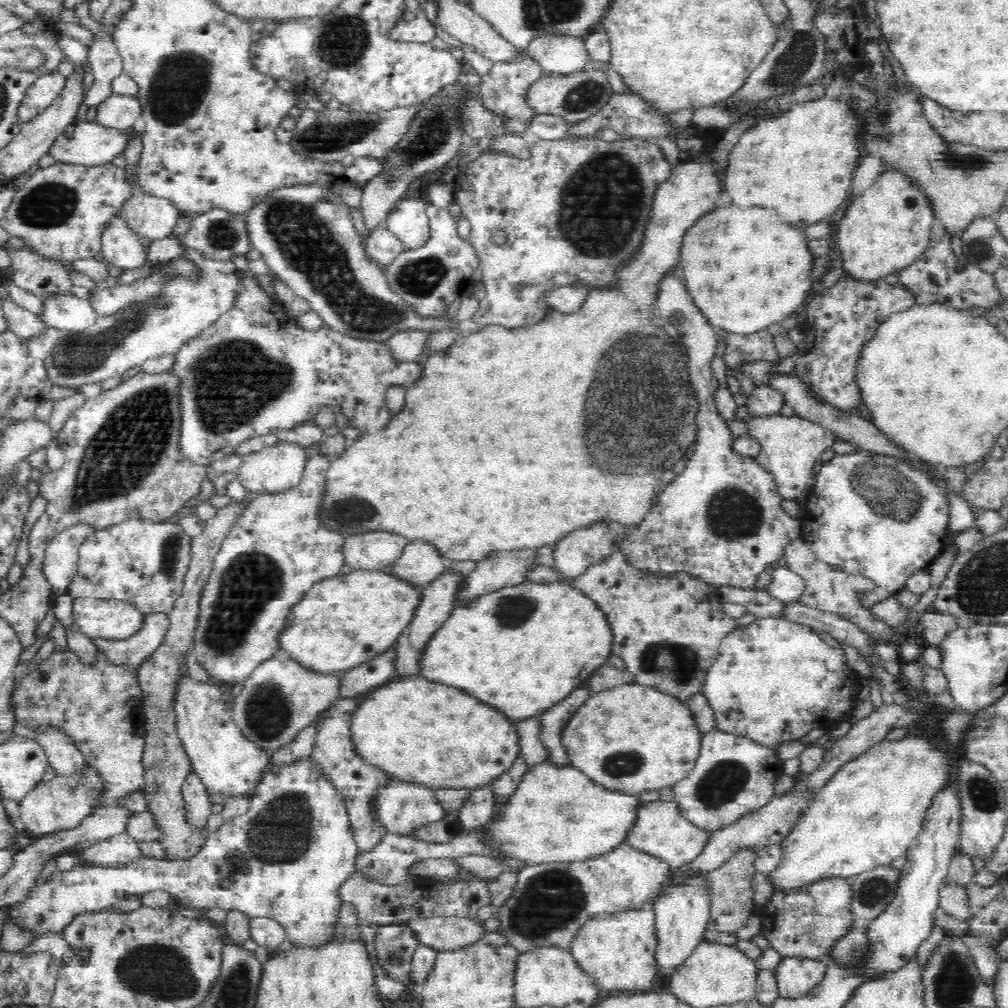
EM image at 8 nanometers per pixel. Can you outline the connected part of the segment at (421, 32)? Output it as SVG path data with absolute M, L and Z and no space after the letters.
M417 12L415 18L411 20L400 19L397 23L386 34L386 38L392 42L425 44L436 37L434 24L426 18L424 12Z

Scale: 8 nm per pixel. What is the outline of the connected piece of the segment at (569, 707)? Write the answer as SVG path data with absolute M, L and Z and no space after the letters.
M580 688L572 692L566 700L552 706L539 717L540 728L538 728L538 741L544 747L545 760L557 766L570 765L567 751L563 746L563 733L568 722L574 717L580 704L588 698L588 690Z

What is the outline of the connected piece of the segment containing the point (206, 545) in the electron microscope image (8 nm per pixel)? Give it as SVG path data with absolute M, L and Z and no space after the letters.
M247 494L240 502L230 502L222 509L218 509L212 518L204 521L204 528L198 536L191 538L191 561L184 582L183 595L173 604L169 615L169 627L159 644L138 665L138 676L141 690L141 706L144 712L145 746L141 756L144 769L143 793L145 807L152 815L153 823L159 835L157 841L164 851L163 860L184 862L197 856L206 843L209 832L206 827L200 827L188 822L185 802L181 793L186 774L190 772L191 762L182 747L176 727L175 698L176 688L187 672L186 660L193 654L194 638L199 618L199 604L202 590L214 564L216 553L220 550L221 540L224 538L231 522L242 512Z

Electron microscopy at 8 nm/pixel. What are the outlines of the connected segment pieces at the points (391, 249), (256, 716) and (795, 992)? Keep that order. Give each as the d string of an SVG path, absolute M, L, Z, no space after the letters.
M382 225L369 230L364 240L364 255L380 268L390 265L404 251L400 240Z
M268 657L263 660L251 673L246 680L243 680L243 688L236 696L233 704L233 718L236 725L242 730L247 740L258 744L268 754L272 754L280 746L290 744L294 736L308 726L310 722L317 719L322 712L326 712L334 700L339 698L341 673L318 672L307 669L303 664L287 658Z
M782 957L775 968L779 997L796 999L807 996L823 979L827 961L802 957Z

